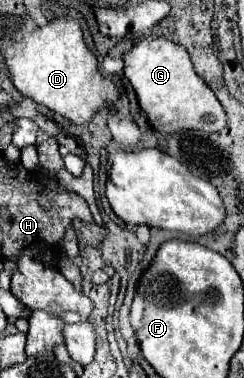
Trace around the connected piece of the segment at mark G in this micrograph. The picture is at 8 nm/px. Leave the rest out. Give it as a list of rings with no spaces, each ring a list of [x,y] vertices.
[[[148,36],[124,54],[124,76],[136,90],[140,108],[158,132],[218,132],[226,126],[226,112],[208,84],[198,78],[188,52],[164,36]]]

